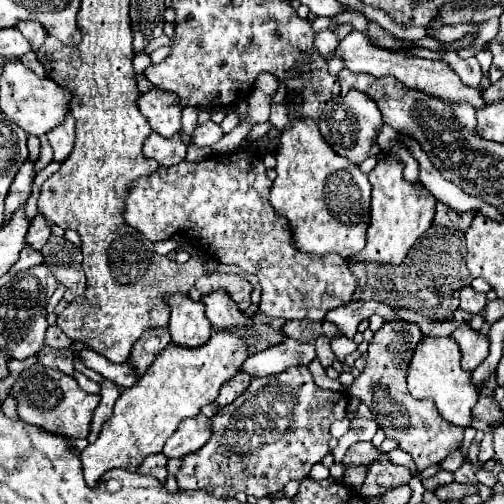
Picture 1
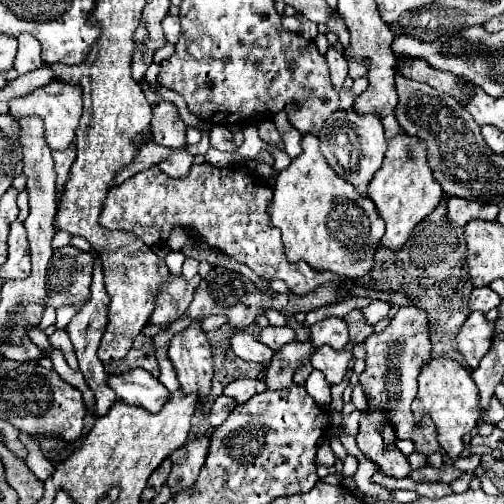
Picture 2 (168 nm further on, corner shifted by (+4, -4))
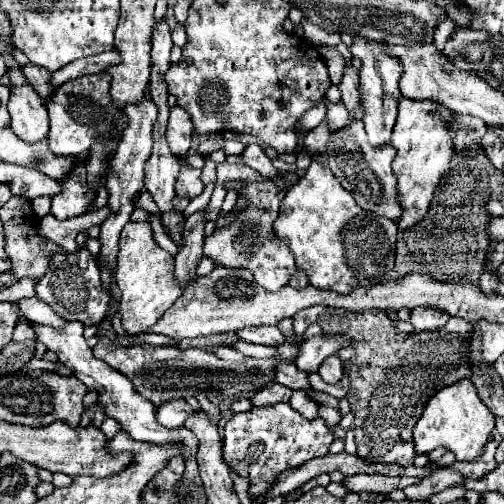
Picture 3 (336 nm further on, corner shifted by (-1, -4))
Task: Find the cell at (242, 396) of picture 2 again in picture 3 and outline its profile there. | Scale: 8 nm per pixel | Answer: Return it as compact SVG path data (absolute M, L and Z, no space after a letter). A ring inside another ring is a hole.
M270 384L270 386L264 386L262 390L258 390L250 402L252 406L258 406L258 404L276 404L276 402L288 402L290 400L290 394L292 390L282 386L282 384Z

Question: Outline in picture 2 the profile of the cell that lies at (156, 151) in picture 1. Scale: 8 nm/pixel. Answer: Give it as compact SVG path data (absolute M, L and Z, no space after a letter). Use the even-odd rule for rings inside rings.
M183 148L181 150L173 150L169 160L159 164L161 172L171 176L171 178L183 178L183 176L187 176L187 172L191 172L191 166L193 166L193 156L187 154Z

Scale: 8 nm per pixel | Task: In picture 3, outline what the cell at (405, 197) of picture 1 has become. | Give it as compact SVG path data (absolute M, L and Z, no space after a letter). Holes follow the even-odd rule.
M400 98L398 120L392 132L392 146L396 148L396 156L392 162L398 190L396 202L402 208L402 216L396 220L398 230L414 228L428 214L436 188L440 186L442 178L450 172L452 138L446 132L448 120L450 112L440 108L436 102Z

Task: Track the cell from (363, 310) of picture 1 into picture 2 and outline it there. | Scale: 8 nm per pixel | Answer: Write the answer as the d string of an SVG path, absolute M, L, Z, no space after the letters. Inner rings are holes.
M325 318L317 324L311 326L311 344L315 344L315 348L321 348L325 344L329 344L335 350L345 348L345 344L349 342L349 332L347 332L347 324L343 318Z

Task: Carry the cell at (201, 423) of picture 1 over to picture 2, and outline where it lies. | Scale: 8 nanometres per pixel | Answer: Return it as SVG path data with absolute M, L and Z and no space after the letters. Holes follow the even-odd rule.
M201 436L195 440L189 440L183 448L175 450L169 460L173 462L171 474L167 478L167 486L171 490L171 496L177 496L179 492L191 488L191 484L195 484L205 456L207 456L207 448L209 448L209 438Z

